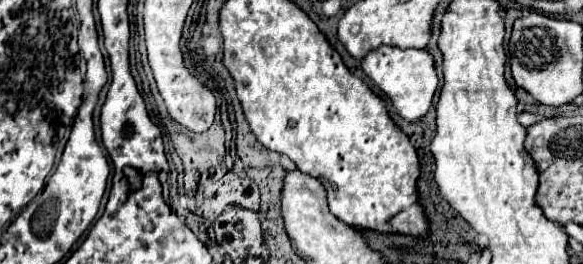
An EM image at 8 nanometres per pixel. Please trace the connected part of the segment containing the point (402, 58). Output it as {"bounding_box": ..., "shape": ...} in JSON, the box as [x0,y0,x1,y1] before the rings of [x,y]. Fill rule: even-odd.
{"bounding_box":[361,46,439,120],"shape":[[[391,46],[375,48],[373,52],[369,52],[369,56],[363,58],[361,68],[375,82],[375,86],[389,96],[393,108],[397,110],[401,118],[419,120],[431,108],[431,100],[433,100],[439,80],[433,68],[433,56],[429,52],[415,50],[415,48],[401,50],[401,48],[391,48]]]}

